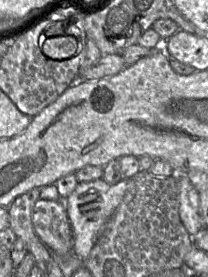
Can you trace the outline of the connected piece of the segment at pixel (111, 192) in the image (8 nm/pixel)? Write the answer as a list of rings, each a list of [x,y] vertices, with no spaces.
[[[102,178],[78,182],[74,191],[66,198],[67,214],[73,231],[73,253],[82,261],[88,258],[104,227],[123,200],[128,189],[129,179],[122,179],[116,184],[108,184]]]

